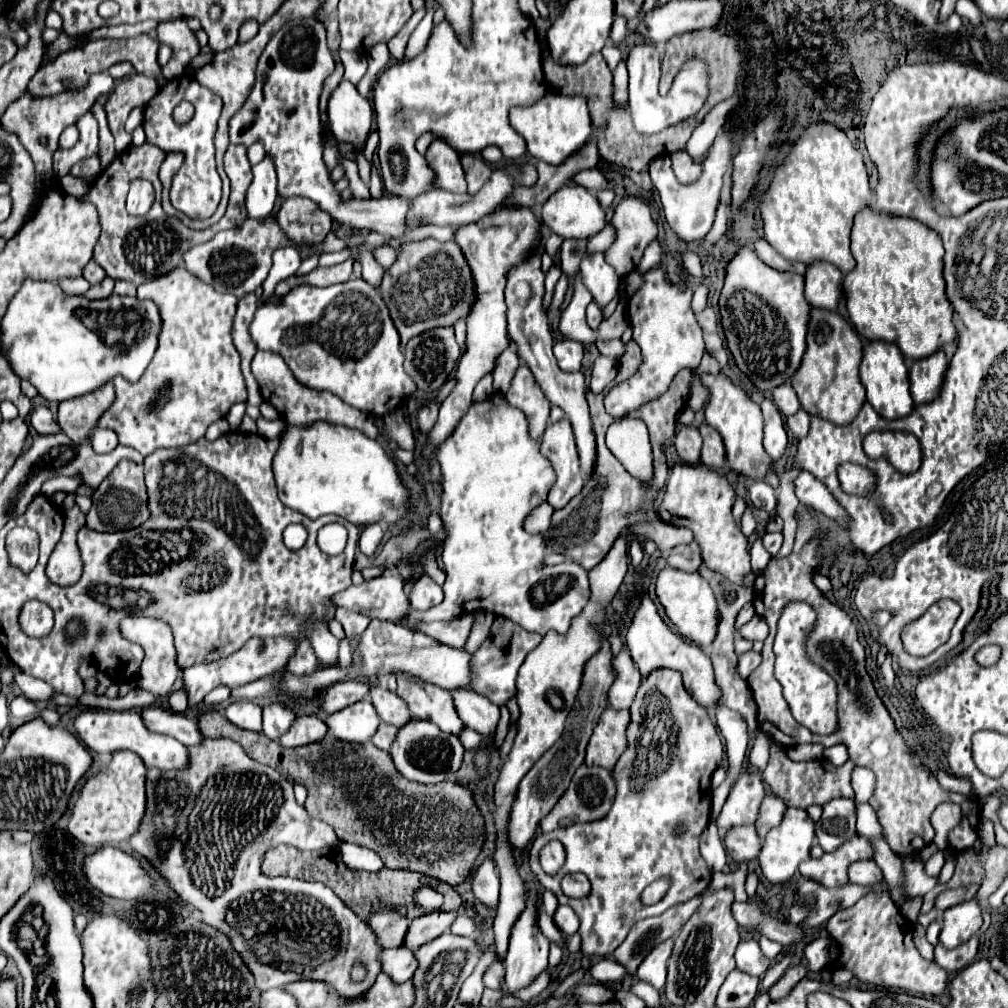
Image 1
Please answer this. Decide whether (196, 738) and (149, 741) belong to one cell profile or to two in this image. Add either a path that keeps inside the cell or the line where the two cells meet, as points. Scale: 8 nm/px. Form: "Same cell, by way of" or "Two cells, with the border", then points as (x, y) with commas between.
Two cells, with the border (142, 710), (142, 718), (152, 732), (171, 736), (190, 748)

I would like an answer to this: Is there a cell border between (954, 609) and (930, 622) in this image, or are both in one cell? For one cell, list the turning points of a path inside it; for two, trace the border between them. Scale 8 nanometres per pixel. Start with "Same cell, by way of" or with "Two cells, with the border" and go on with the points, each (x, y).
Same cell, by way of (930, 631)

